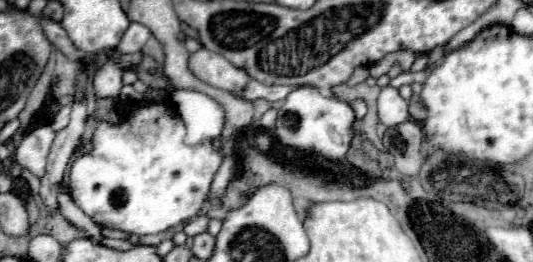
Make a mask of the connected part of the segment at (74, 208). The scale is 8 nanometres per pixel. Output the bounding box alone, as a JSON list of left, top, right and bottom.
[57,184,101,242]

